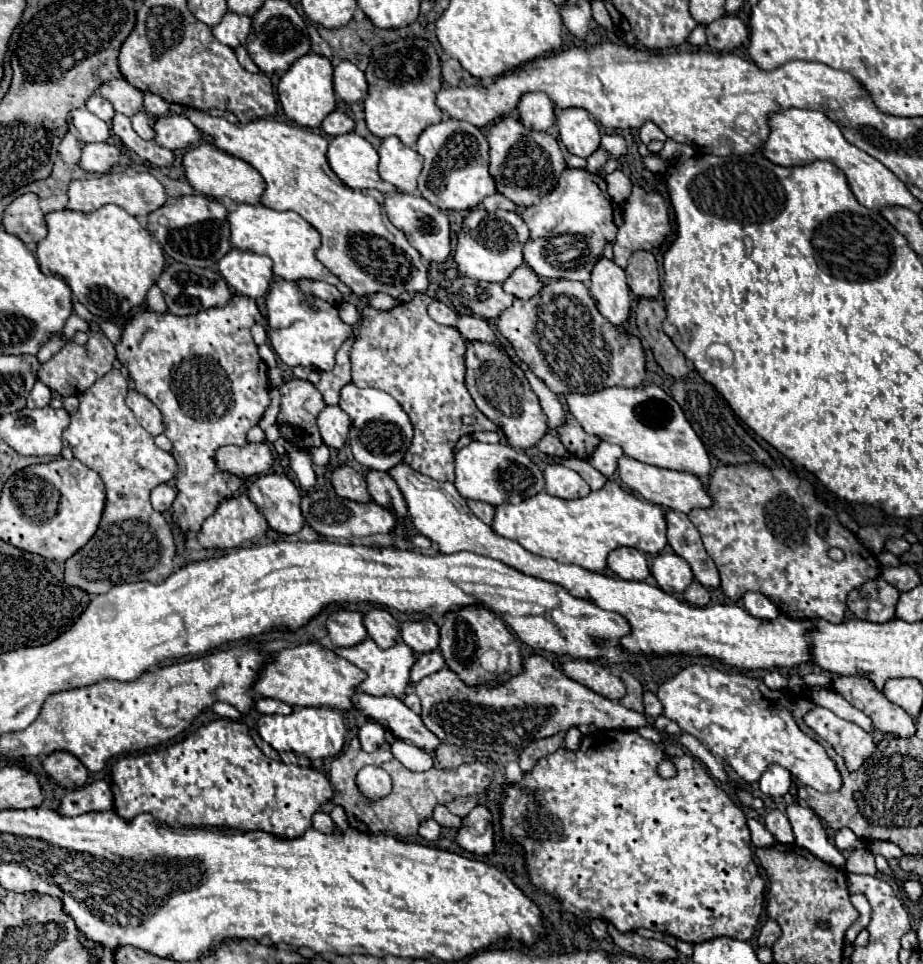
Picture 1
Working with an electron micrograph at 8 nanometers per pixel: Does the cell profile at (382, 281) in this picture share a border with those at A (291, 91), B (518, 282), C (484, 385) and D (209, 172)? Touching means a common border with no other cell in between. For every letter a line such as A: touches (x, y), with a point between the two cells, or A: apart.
A: touches (306, 127)
B: apart
C: apart
D: touches (243, 161)

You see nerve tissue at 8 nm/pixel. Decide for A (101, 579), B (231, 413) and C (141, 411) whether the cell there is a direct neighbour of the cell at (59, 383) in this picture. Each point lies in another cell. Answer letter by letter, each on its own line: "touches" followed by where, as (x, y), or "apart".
A: touches (95, 382)
B: touches (116, 351)
C: apart

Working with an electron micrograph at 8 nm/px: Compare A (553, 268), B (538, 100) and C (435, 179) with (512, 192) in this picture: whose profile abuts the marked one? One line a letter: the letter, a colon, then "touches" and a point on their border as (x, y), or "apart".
A: touches (546, 193)
B: touches (531, 129)
C: touches (488, 162)

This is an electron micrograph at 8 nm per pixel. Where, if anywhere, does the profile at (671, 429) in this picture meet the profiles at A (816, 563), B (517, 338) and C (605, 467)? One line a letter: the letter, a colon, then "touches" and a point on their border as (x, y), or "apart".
A: touches (710, 475)
B: touches (602, 388)
C: touches (615, 445)

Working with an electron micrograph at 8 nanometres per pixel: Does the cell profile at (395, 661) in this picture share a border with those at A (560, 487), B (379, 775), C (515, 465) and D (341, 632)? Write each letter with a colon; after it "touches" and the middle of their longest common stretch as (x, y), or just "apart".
A: apart
B: apart
C: apart
D: touches (352, 645)

